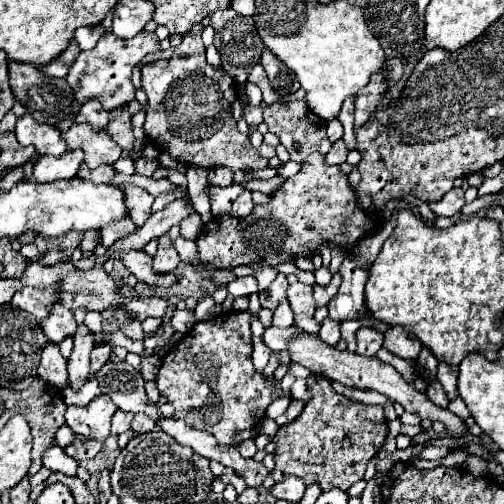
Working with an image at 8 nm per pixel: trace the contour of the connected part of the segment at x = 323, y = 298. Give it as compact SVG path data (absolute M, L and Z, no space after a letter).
M339 274L333 276L329 286L317 286L315 284L315 302L317 302L317 306L327 306L327 302L337 294L339 284L341 284L341 276Z

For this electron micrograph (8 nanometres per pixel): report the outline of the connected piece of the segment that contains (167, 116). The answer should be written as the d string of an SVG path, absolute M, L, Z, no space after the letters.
M197 24L183 36L183 42L175 48L167 68L155 64L143 66L141 88L149 100L145 134L157 148L183 164L197 164L203 168L225 166L233 172L267 168L267 158L259 156L257 148L251 146L249 136L237 130L237 122L231 116L231 104L237 100L237 86L225 70L207 64L201 32L203 26Z

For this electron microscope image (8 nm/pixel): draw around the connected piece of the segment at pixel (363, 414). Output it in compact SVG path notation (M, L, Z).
M309 378L309 390L313 398L305 404L301 416L287 426L281 426L277 436L273 438L275 442L275 468L271 476L275 482L283 482L287 476L297 476L301 478L307 486L319 484L323 492L329 492L333 488L347 490L351 484L363 480L367 462L383 448L387 440L387 420L383 414L383 406L367 406L355 400L349 400L347 396L341 396L333 390L331 380L327 378Z

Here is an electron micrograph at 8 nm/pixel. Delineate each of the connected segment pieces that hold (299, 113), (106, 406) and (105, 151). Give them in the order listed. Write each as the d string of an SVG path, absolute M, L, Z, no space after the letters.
M295 100L295 102L289 102L289 104L267 106L263 110L263 120L269 126L269 132L273 132L273 134L277 134L281 138L281 144L289 150L291 160L295 160L299 164L311 152L323 152L323 154L327 154L329 148L331 148L331 142L329 142L329 138L325 134L327 122L319 120L319 116L315 116L311 110L307 110L307 104L303 100Z
M99 396L91 404L77 408L69 406L65 412L67 426L85 438L93 438L99 442L105 442L109 438L111 430L111 416L117 412L117 406L111 402L109 396Z
M73 124L61 134L67 142L67 150L83 150L85 164L97 168L101 164L115 164L121 156L121 146L111 140L107 132L95 132L89 124Z

